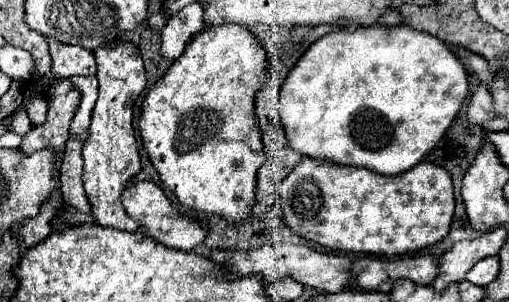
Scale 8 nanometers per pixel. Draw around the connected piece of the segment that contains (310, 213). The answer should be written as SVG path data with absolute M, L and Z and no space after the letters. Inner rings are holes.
M303 157L299 165L279 183L279 195L283 199L283 219L293 233L333 251L345 253L361 251L383 253L383 256L393 257L425 249L429 245L435 245L449 233L455 213L451 175L441 165L429 161L421 161L419 165L397 177L385 177L365 167L345 167L337 163Z

